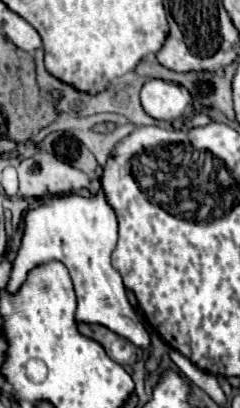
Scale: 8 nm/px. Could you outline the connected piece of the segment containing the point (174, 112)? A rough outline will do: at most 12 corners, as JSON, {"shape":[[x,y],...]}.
{"shape":[[151,78],[141,88],[141,106],[155,120],[177,120],[189,92]]}

